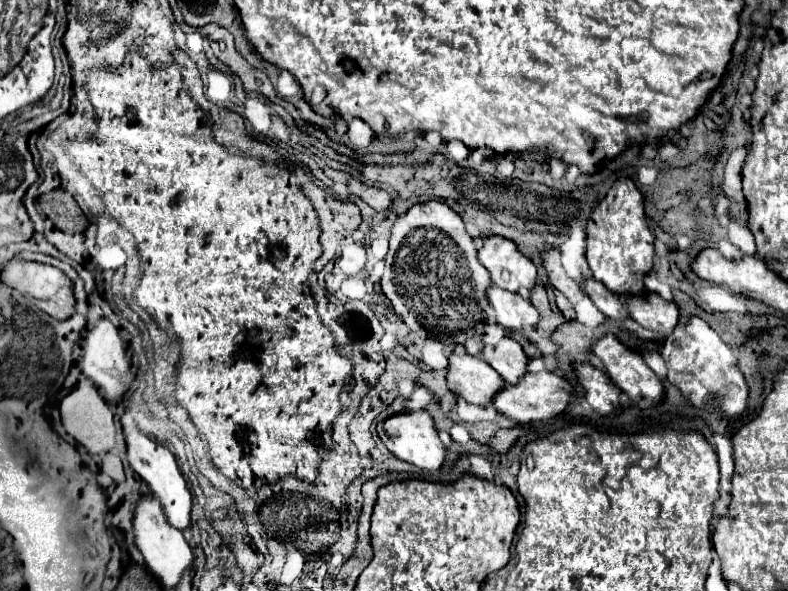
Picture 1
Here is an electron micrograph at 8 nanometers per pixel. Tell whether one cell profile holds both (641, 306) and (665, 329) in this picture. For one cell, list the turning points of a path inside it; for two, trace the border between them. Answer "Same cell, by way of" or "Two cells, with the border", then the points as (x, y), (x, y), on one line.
Same cell, by way of (667, 323)

